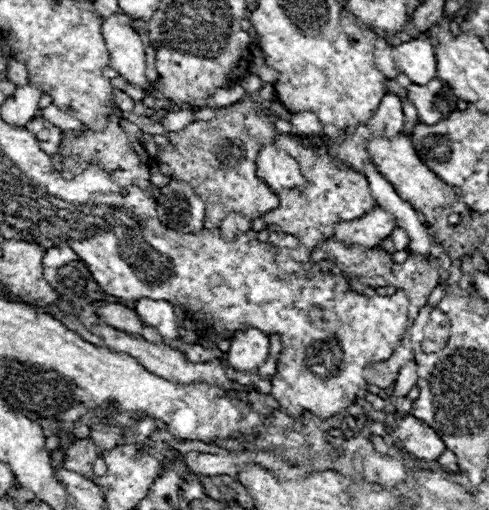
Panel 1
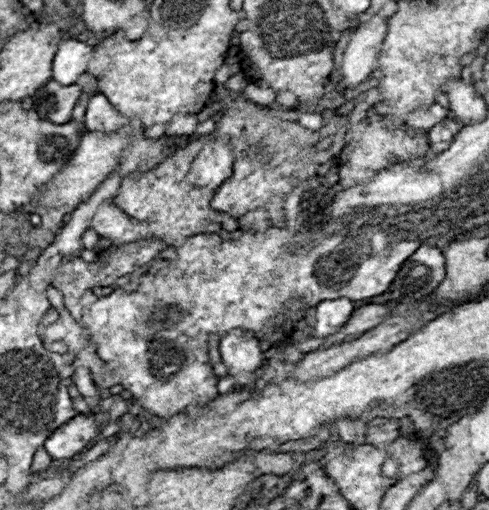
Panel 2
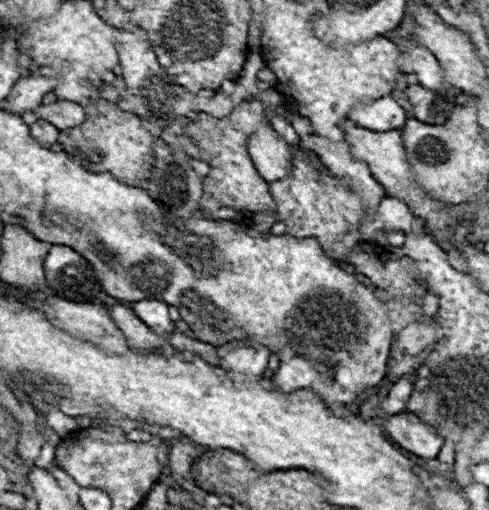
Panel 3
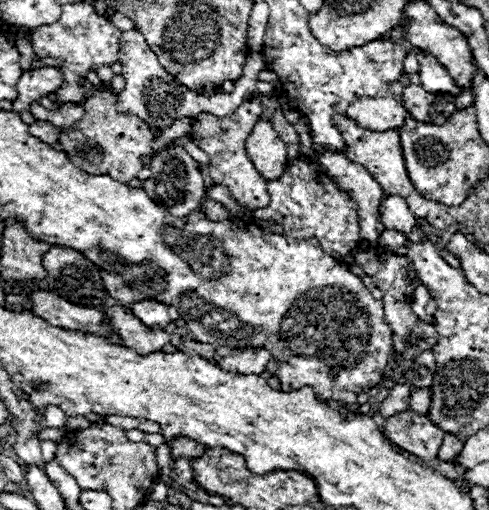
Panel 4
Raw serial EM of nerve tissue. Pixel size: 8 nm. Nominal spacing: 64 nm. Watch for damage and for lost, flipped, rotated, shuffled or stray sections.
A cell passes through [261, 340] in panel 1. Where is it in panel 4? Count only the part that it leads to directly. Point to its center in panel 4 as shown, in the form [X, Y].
[249, 361]

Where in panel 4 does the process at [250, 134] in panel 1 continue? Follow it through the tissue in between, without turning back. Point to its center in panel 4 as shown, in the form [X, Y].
[224, 140]

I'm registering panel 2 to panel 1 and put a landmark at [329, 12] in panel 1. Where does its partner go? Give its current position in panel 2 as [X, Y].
[159, 12]

